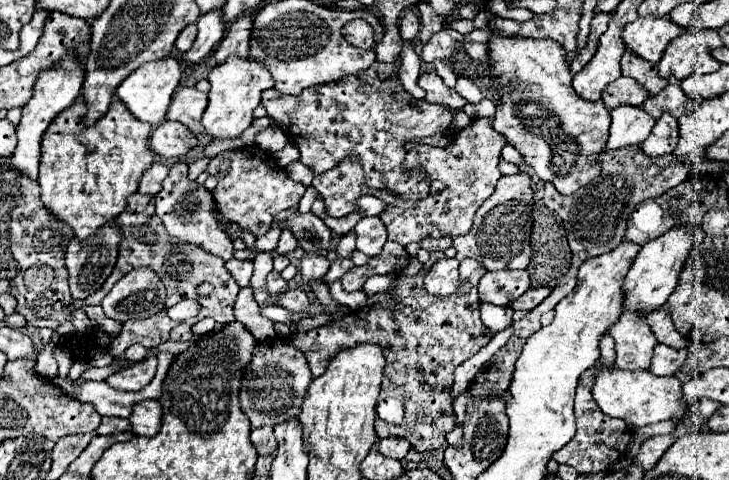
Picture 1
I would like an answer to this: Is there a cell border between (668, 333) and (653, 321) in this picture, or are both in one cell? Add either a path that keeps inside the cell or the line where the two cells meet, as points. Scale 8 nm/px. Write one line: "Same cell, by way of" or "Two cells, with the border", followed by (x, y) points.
Same cell, by way of (662, 324)

